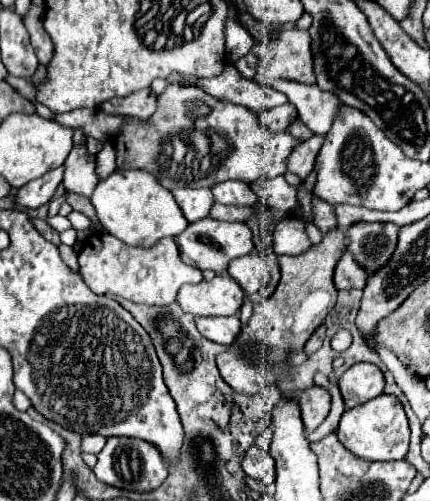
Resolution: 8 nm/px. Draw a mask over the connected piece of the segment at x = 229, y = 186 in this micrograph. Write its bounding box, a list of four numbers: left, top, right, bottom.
[212,180,256,206]

